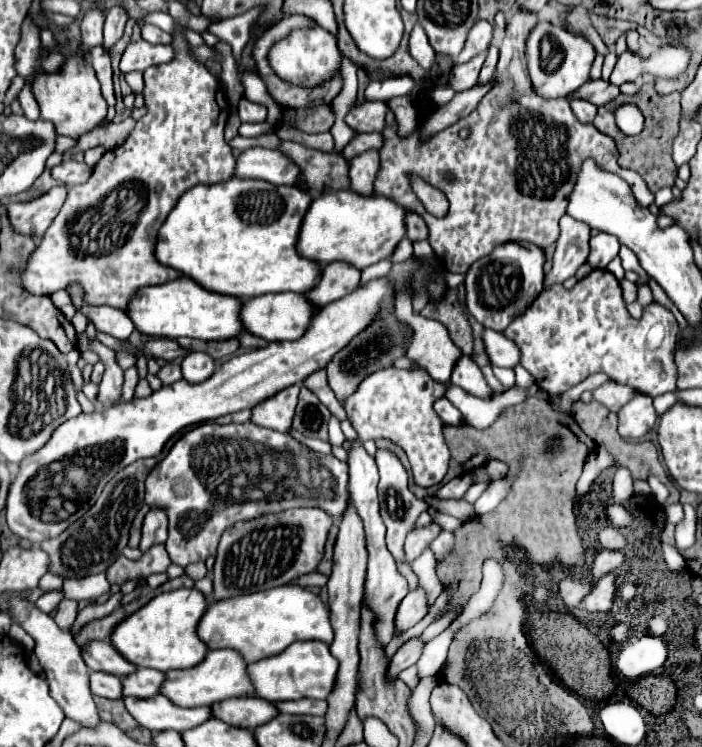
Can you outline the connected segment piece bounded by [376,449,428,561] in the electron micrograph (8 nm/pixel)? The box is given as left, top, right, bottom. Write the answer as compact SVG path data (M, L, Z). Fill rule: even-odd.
M378 449L376 451L376 463L378 463L378 473L380 473L380 481L378 481L378 499L380 499L380 515L384 519L384 525L388 529L386 533L386 547L388 551L392 551L392 555L396 555L396 561L404 561L404 539L408 535L408 531L412 529L414 521L418 519L418 515L422 513L422 507L428 507L428 503L424 499L418 499L410 489L408 489L408 473L402 465L402 461L388 449Z

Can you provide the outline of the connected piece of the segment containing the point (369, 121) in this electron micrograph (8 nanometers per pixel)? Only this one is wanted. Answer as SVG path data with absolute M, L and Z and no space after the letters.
M366 101L362 105L356 105L348 111L346 123L350 129L360 133L372 133L384 129L384 115L388 107L384 101Z

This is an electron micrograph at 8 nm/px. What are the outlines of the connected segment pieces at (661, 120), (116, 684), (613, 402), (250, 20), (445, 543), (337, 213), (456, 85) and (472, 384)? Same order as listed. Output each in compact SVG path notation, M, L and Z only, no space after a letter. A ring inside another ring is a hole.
M646 81L642 85L640 97L628 97L628 95L620 95L614 101L598 107L598 115L594 119L594 127L598 131L602 131L604 135L612 137L616 141L616 147L620 151L620 159L618 163L626 169L634 169L642 175L642 179L648 183L650 191L656 193L662 187L672 187L674 179L676 179L676 171L678 167L672 161L672 141L678 135L678 121L680 121L680 93L670 93L670 95L658 95L654 89L654 81ZM624 103L634 103L642 115L644 115L644 131L628 137L624 135L616 121L614 121L614 111L624 105Z
M92 671L90 673L90 691L92 691L92 695L98 695L98 697L122 699L120 677L110 675L110 673L102 673L102 671Z
M608 381L594 391L594 399L604 403L612 413L618 413L620 407L624 407L634 395L638 395L638 393L632 387L616 383L616 381Z
M252 7L252 11L246 11L238 17L222 19L220 23L214 23L208 31L218 35L224 43L228 43L232 47L234 59L240 61L242 51L244 51L246 43L250 41L250 29L258 17L260 17L260 7Z
M442 533L438 539L434 539L434 543L432 543L432 551L434 551L434 557L436 559L444 559L448 553L450 553L450 549L454 547L454 537L450 535L450 533Z
M348 189L340 191L326 191L320 197L316 197L310 205L310 209L304 215L296 251L298 255L312 259L320 265L332 263L332 261L344 261L352 267L366 269L380 259L386 259L392 255L394 247L400 243L400 239L406 235L404 217L406 209L396 205L392 199L382 195L364 197L358 193L352 193Z
M476 55L468 63L454 65L452 73L450 73L450 87L454 91L464 91L464 89L476 85L476 79L478 79L482 63L484 63L484 55Z
M462 355L454 369L452 369L452 379L450 379L454 385L466 389L468 393L480 397L480 399L490 399L490 387L480 371L480 367L472 361L472 357L468 355Z

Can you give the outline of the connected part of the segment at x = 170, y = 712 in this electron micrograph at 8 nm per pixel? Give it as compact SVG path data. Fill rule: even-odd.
M154 695L148 699L136 699L136 697L126 697L124 699L126 711L146 729L150 731L186 731L192 729L206 719L210 719L210 707L194 707L194 709L184 709L172 705L166 697Z

